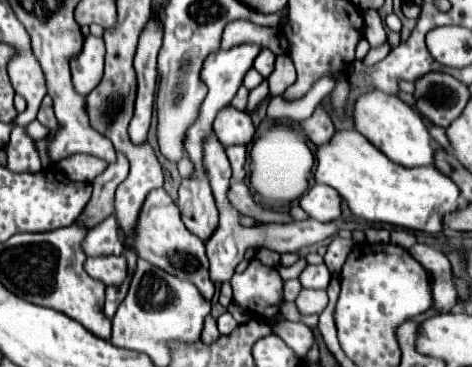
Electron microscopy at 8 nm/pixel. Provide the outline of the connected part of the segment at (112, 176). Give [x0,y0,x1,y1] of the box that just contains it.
[79,152,129,228]

